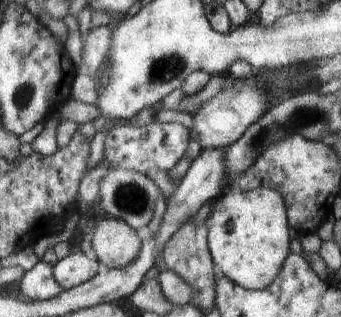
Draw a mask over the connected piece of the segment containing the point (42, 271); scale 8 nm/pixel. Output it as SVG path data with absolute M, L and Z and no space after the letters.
M45 257L39 260L19 281L20 292L29 301L45 301L55 298L62 288L55 282L52 266Z

